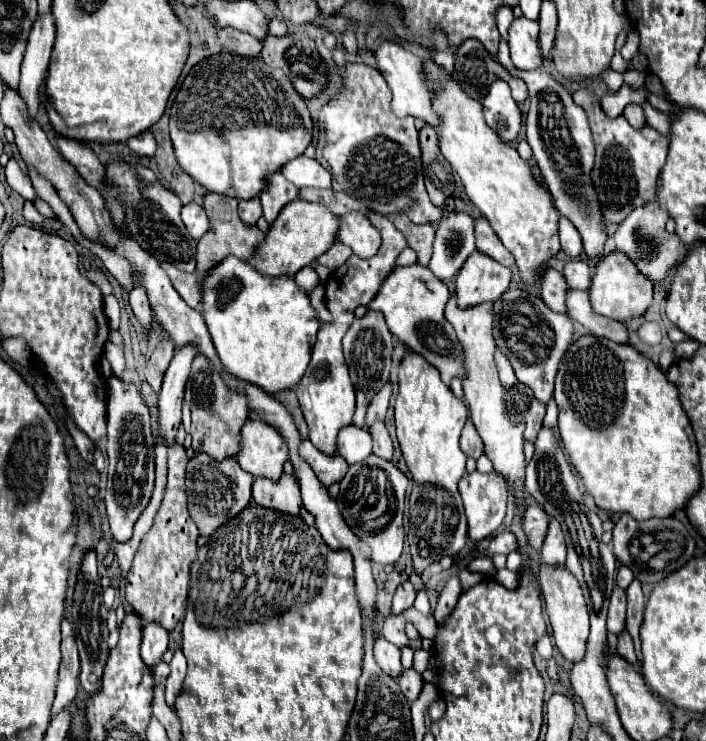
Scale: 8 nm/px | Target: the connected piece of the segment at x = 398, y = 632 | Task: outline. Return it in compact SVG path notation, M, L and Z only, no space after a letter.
M407 610L407 614L389 614L387 618L383 618L383 628L381 628L381 636L389 642L393 642L395 646L407 646L409 644L409 638L405 636L405 624L407 622L413 622L419 630L423 626L429 626L427 622L429 620L421 620L419 612L413 612L413 610Z

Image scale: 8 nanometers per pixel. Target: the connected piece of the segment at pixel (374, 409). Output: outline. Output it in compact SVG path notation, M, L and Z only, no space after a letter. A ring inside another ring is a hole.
M383 386L379 394L375 394L375 398L371 400L369 404L369 410L367 410L367 422L365 422L365 428L373 426L375 422L383 422L385 420L385 412L389 408L389 398L391 398L391 386Z

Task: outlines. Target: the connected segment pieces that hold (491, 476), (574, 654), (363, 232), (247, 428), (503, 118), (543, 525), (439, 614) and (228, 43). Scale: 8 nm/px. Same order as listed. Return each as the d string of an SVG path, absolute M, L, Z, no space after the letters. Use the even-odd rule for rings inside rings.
M471 472L459 480L465 514L469 520L469 538L479 542L497 532L505 520L509 488L505 478L495 472Z
M541 562L537 576L545 598L545 610L551 620L555 644L569 662L577 662L585 652L585 642L589 636L589 612L581 586L565 566L547 566L547 562Z
M351 212L339 216L339 232L337 240L343 242L357 254L359 258L371 258L377 254L381 246L381 236L379 232L371 226L365 214L361 212Z
M251 418L243 424L237 462L245 472L277 480L283 474L283 464L287 460L287 442L273 426L259 418Z
M495 82L483 98L485 122L505 140L515 140L521 128L521 110L505 82Z
M531 504L531 506L525 508L523 520L521 520L521 528L523 528L531 548L541 550L543 538L547 534L547 524L549 524L549 516L547 516L547 512L541 506Z
M457 576L449 578L449 582L443 586L443 590L441 590L441 594L439 594L439 602L437 602L437 606L435 606L435 620L437 620L439 624L445 620L445 616L451 614L451 610L455 608L461 592L463 592L461 580L459 580Z
M233 28L219 30L219 42L227 52L241 56L257 56L261 52L261 42L257 38Z

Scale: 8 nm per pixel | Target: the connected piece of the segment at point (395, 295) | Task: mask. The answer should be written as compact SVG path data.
M413 264L405 268L397 266L397 270L389 274L389 278L383 282L383 288L367 308L383 312L389 330L405 346L419 352L429 364L433 364L439 370L441 380L447 386L451 386L453 378L463 380L463 350L459 350L455 332L451 330L449 322L443 316L447 296L449 296L447 286L441 280L437 280L429 268L421 264Z

